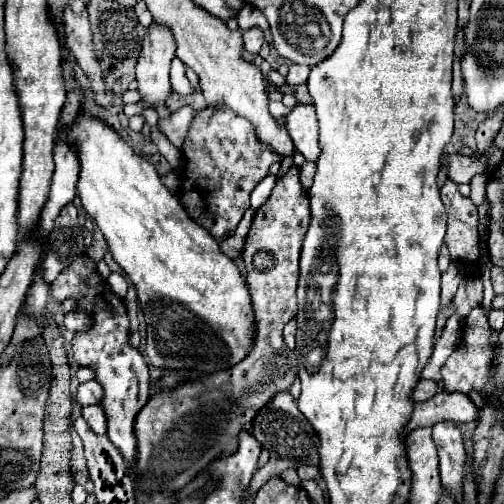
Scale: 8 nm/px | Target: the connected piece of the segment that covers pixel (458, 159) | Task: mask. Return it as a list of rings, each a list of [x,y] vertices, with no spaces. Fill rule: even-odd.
[[[454,153],[454,155],[446,155],[442,167],[448,171],[448,179],[460,185],[460,183],[470,183],[474,175],[482,173],[488,167],[488,161],[484,157],[474,159],[474,157]]]

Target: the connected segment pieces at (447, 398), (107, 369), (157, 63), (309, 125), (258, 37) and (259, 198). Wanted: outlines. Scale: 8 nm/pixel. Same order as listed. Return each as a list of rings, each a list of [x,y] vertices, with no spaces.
[[[438,393],[436,397],[414,403],[412,419],[406,433],[416,427],[432,427],[442,421],[470,423],[478,417],[478,407],[464,393]]]
[[[82,255],[82,259],[76,259],[68,269],[64,269],[50,287],[56,301],[66,301],[68,297],[72,297],[76,301],[76,307],[86,309],[96,319],[90,331],[76,333],[72,341],[72,351],[74,359],[82,367],[92,367],[98,373],[96,381],[104,387],[104,399],[100,405],[104,407],[108,417],[108,437],[124,455],[126,463],[132,465],[136,463],[134,419],[150,399],[150,375],[144,357],[128,343],[130,325],[124,301],[116,297],[106,283],[100,281],[94,263],[86,255]]]
[[[152,21],[146,29],[136,65],[138,91],[144,95],[144,103],[156,105],[158,101],[166,101],[170,93],[170,61],[174,51],[176,43],[172,31],[166,25]]]
[[[298,103],[286,117],[286,129],[294,141],[294,147],[304,155],[304,159],[316,163],[320,157],[320,143],[314,107]]]
[[[258,27],[248,29],[248,31],[242,33],[242,37],[244,37],[244,49],[246,49],[248,53],[252,53],[252,55],[258,55],[258,51],[260,51],[260,47],[262,47],[262,43],[264,43],[262,29],[258,29]]]
[[[268,175],[268,177],[262,179],[262,183],[260,183],[260,185],[254,189],[254,193],[252,193],[252,207],[254,207],[254,209],[258,209],[258,207],[270,197],[274,185],[276,185],[276,175]]]

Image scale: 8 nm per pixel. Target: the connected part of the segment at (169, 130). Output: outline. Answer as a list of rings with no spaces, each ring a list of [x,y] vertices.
[[[186,105],[186,107],[178,109],[176,113],[170,113],[168,117],[158,119],[158,129],[168,141],[172,141],[172,145],[182,149],[184,135],[188,131],[188,125],[192,119],[194,119],[194,111],[192,111],[192,107]]]

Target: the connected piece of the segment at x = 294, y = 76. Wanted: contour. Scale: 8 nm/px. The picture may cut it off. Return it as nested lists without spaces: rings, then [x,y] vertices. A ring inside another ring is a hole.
[[[292,65],[292,67],[290,67],[290,73],[286,75],[286,83],[288,83],[288,85],[306,83],[308,73],[310,73],[310,67],[308,67],[308,65]]]

